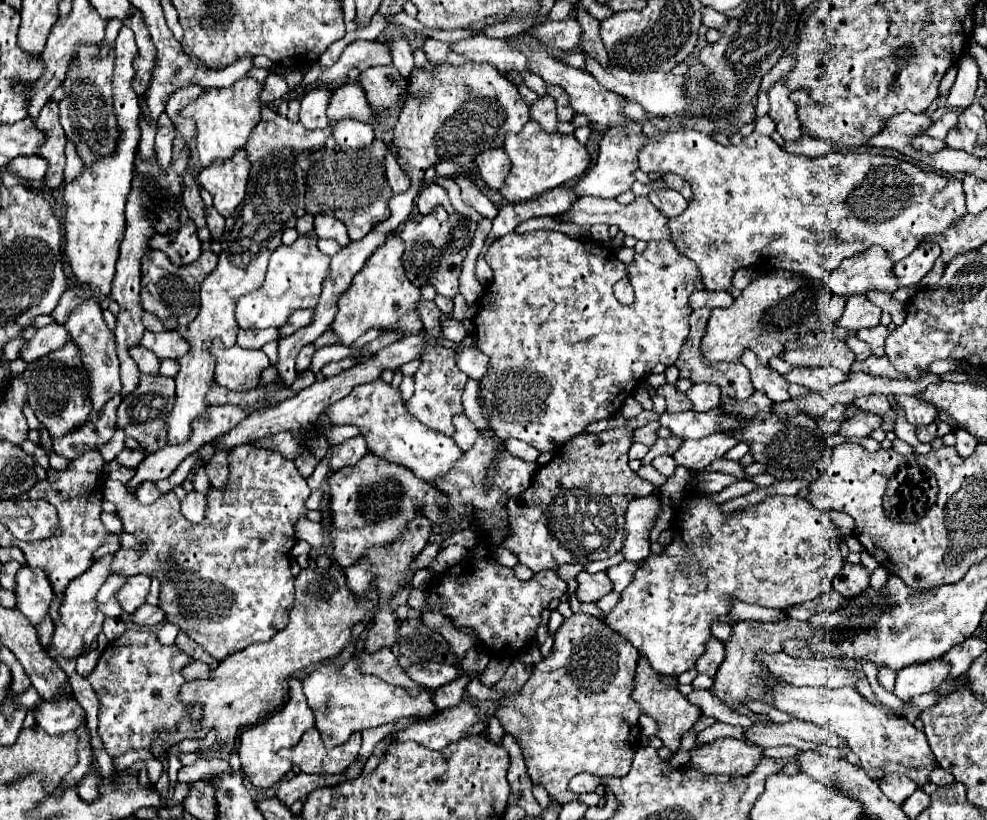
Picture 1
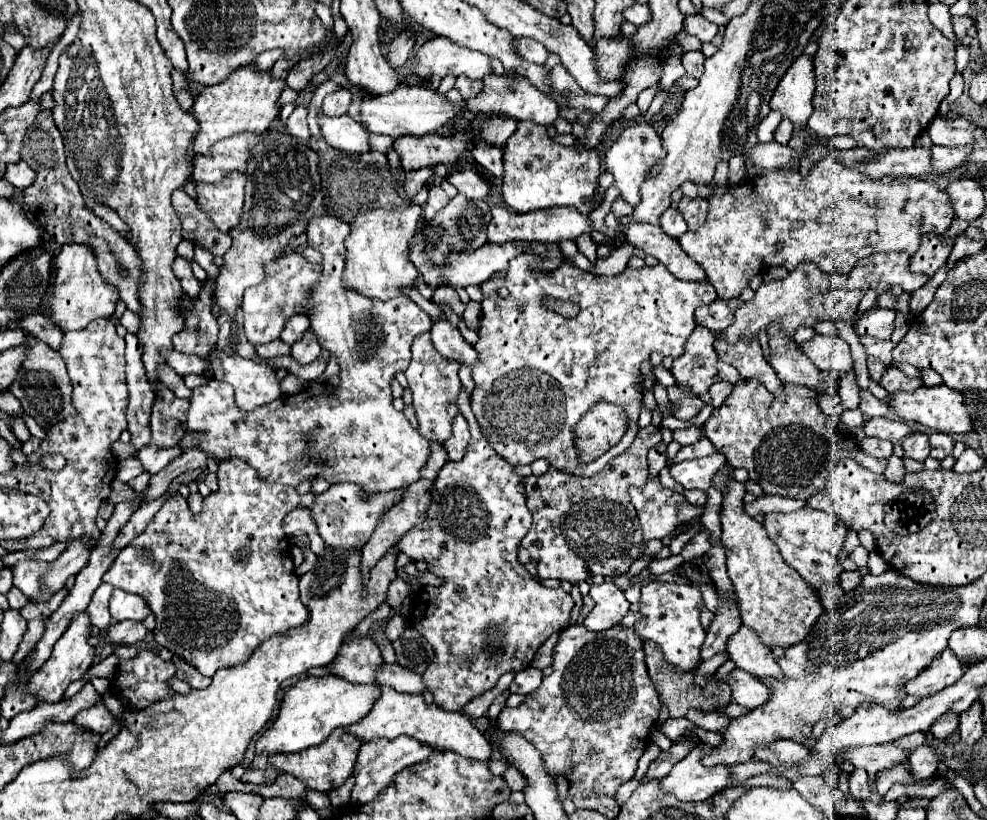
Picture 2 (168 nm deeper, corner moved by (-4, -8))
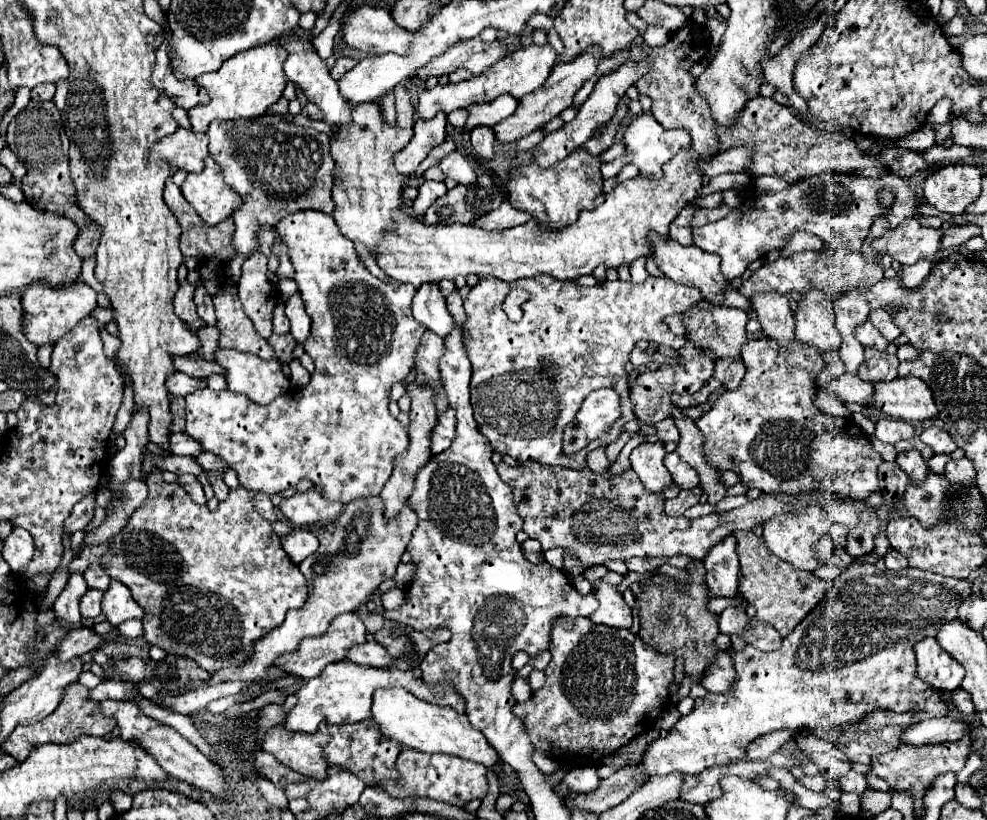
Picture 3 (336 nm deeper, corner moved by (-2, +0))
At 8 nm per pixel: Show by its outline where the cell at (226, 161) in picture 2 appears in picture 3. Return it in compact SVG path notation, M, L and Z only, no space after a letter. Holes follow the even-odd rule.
M179 128L175 134L163 138L159 146L151 152L151 160L165 158L171 166L185 172L201 172L205 168L205 158L209 156L207 134L195 134L191 130Z

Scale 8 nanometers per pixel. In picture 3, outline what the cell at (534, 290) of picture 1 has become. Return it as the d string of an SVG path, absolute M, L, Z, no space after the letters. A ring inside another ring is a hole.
M485 276L471 290L469 298L463 302L467 312L467 322L463 324L467 334L465 346L473 366L471 406L479 430L483 432L483 436L487 436L495 452L509 454L519 462L539 462L543 466L583 470L588 453L599 446L609 446L611 442L615 442L623 432L623 426L635 418L633 402L629 398L625 366L629 362L629 354L635 348L637 340L659 342L663 346L679 350L685 344L685 338L675 336L665 324L665 318L693 308L697 302L703 300L703 296L693 286L671 282L667 276L647 276L647 280L641 284L617 278L617 280L603 280L597 286L577 286L577 298L571 300L549 298L549 294L543 294L543 286L535 286L535 284L539 282L531 280L531 286L521 286L521 280L503 282L497 280L495 276ZM513 286L521 286L531 294L531 298L523 304L523 318L519 322L509 322L501 308L505 296ZM597 388L613 388L623 400L625 414L619 420L619 424L615 424L607 432L607 436L591 441L575 460L569 460L561 454L563 428L573 420L583 398Z

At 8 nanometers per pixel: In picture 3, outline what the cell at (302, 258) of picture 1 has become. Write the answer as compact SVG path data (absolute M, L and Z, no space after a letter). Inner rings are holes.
M261 252L251 254L243 264L243 274L237 282L239 300L245 314L255 324L255 330L269 338L273 332L273 308L277 304L275 286L267 278L267 256Z

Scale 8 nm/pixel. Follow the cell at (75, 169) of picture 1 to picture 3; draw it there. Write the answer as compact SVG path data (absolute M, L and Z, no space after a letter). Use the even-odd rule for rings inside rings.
M187 280L181 282L179 290L177 290L175 298L173 298L173 306L175 306L175 314L179 318L183 318L197 332L199 326L203 326L203 320L197 314L197 306L193 302L193 292L195 292L195 288Z

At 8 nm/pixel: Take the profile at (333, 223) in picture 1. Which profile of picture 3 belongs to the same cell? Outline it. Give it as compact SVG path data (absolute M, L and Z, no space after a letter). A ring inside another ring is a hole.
M317 210L291 214L279 222L277 232L289 246L289 258L295 268L295 282L311 318L311 338L303 344L305 352L315 358L311 382L295 390L293 400L273 400L269 406L259 406L233 394L231 390L197 388L185 396L187 434L195 438L203 450L223 458L239 476L239 482L251 490L277 494L299 480L309 478L327 498L343 500L345 504L357 498L379 496L393 472L393 462L409 448L407 428L389 414L389 390L395 382L403 382L413 370L415 342L419 342L425 326L411 314L415 288L397 280L381 282L365 270L355 254L351 240L343 238L335 218Z

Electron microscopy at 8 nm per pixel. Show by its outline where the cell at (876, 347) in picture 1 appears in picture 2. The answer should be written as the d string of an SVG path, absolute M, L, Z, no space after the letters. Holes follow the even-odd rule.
M861 336L861 344L865 346L867 354L881 360L883 364L891 364L891 350L893 350L893 342L891 340L877 340L877 338L869 338L869 336Z

